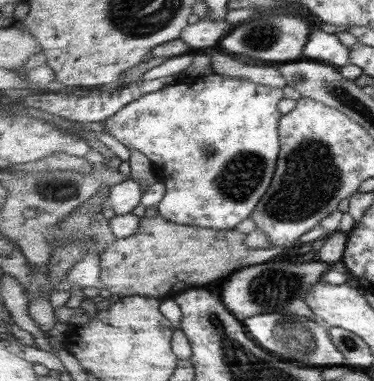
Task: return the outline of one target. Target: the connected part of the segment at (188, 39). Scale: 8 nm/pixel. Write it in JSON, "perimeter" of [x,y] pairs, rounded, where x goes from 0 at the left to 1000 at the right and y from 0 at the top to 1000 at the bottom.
{"perimeter":[[[540,50],[527,60],[508,63],[487,81],[481,94],[511,129],[521,136],[543,136],[556,129],[578,126],[586,113],[615,89],[631,66],[583,50],[570,55],[561,50]]]}

